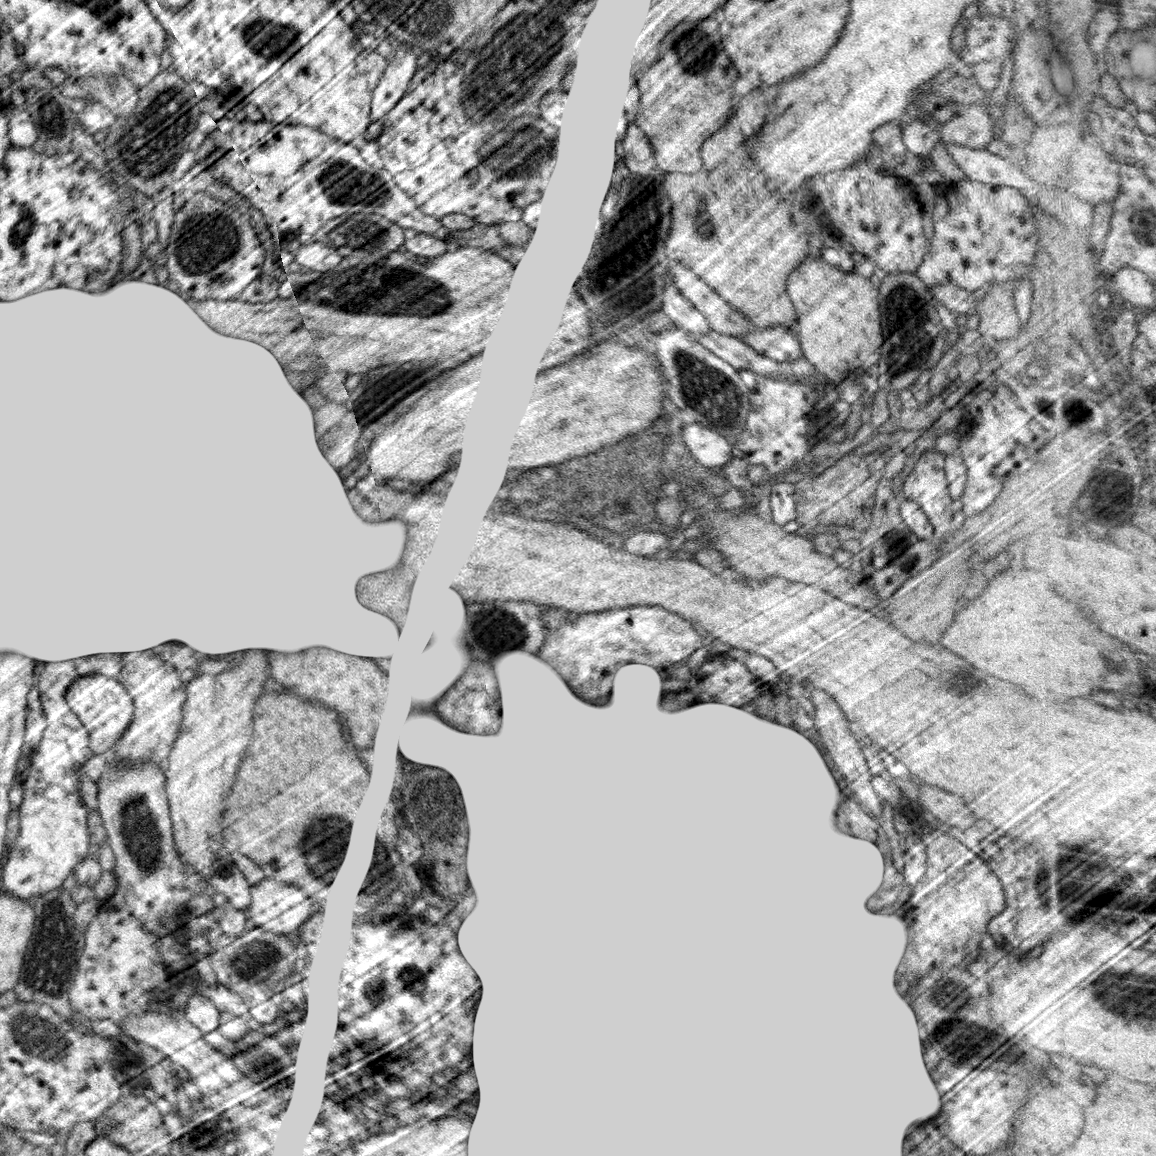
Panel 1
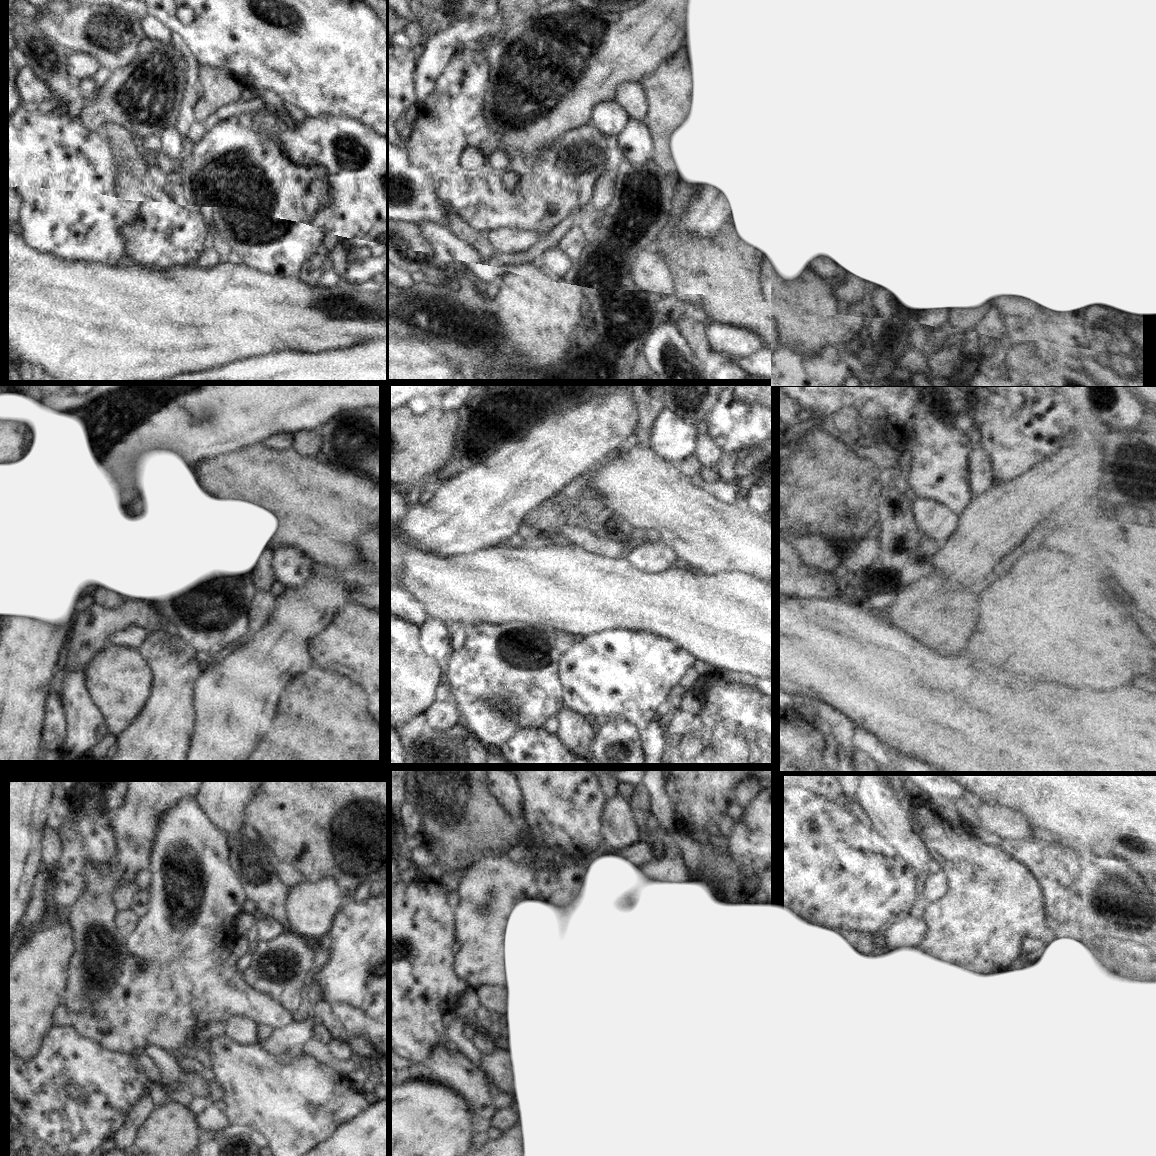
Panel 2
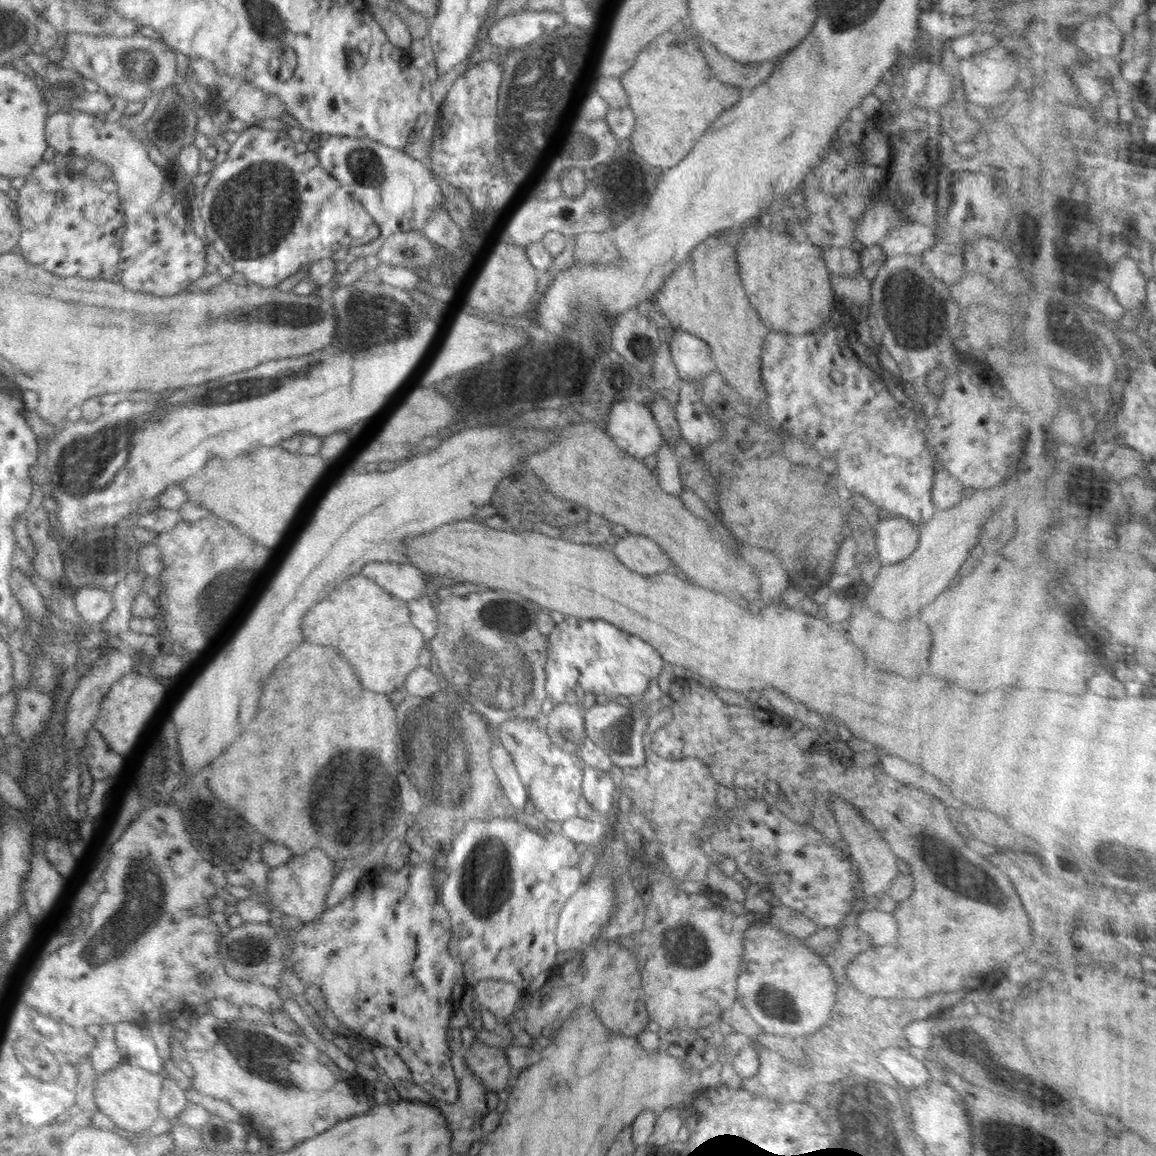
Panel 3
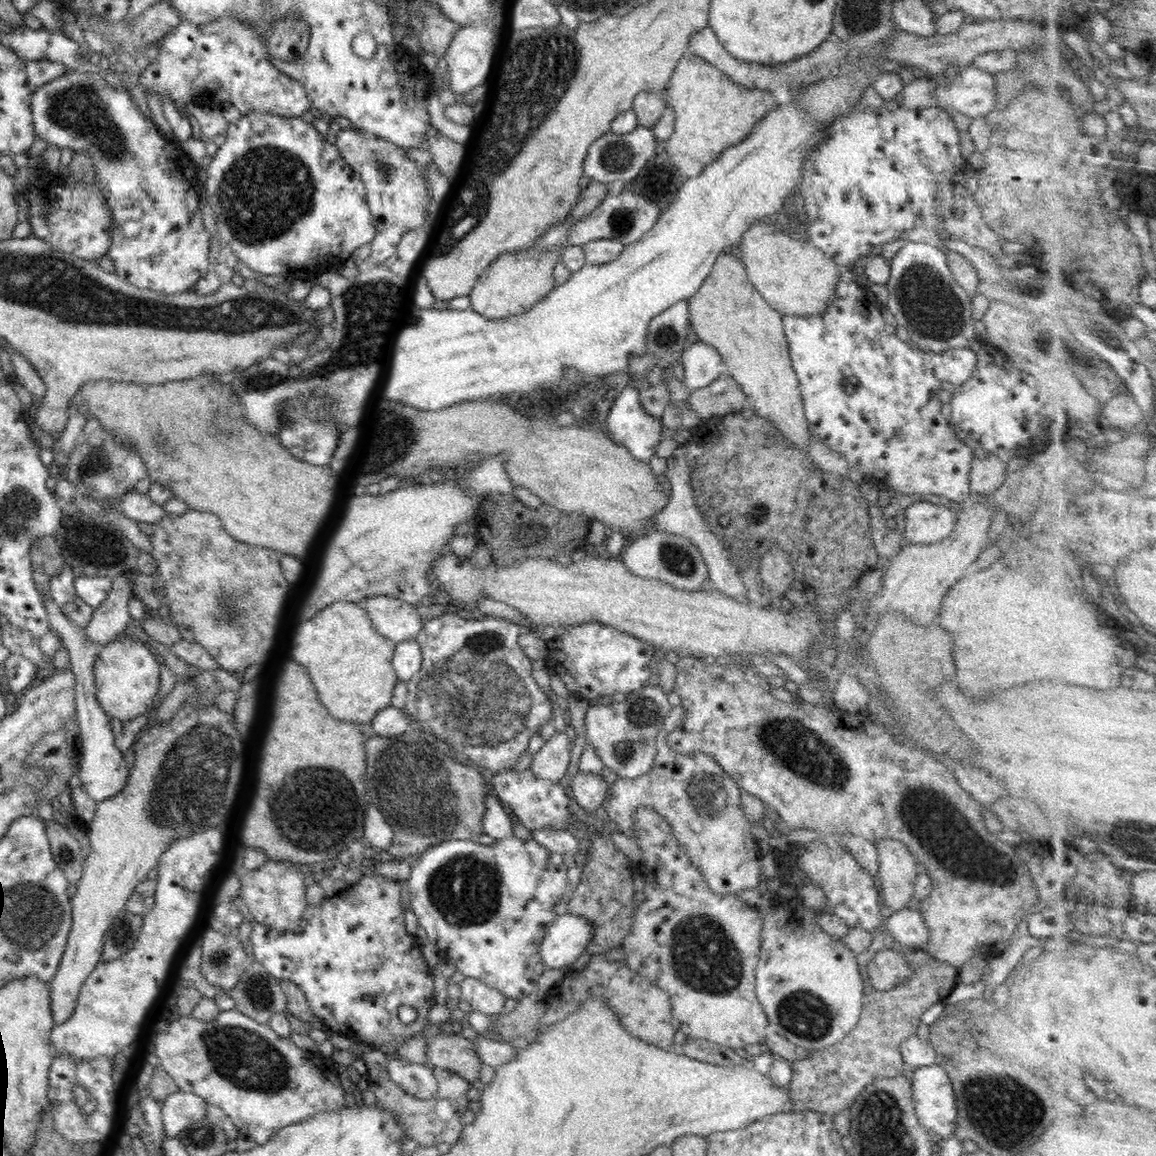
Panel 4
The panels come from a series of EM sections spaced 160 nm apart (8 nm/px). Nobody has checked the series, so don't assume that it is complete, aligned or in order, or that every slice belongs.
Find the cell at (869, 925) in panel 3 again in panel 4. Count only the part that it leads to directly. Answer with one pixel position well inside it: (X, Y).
(908, 926)

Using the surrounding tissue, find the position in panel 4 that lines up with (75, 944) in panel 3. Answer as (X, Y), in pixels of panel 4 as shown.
(118, 964)

